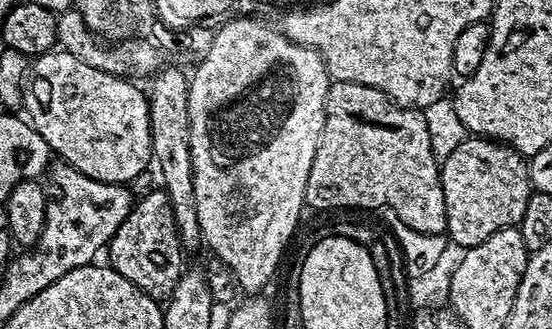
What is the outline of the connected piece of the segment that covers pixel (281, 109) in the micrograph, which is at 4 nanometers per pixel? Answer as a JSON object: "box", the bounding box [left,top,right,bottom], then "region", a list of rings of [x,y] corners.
{"box":[189,19,329,293],"region":[[[233,19],[217,31],[213,44],[205,51],[197,72],[191,75],[189,82],[190,113],[190,151],[193,166],[195,205],[198,206],[198,219],[201,226],[204,246],[213,250],[212,254],[221,259],[235,273],[237,286],[245,293],[261,293],[273,279],[281,258],[285,255],[285,246],[293,239],[297,231],[297,222],[301,219],[301,210],[306,210],[305,190],[307,177],[311,173],[311,161],[315,161],[315,149],[325,124],[325,102],[329,92],[329,72],[325,70],[325,59],[315,49],[299,45],[288,39],[276,26],[268,27],[261,19]]]}

